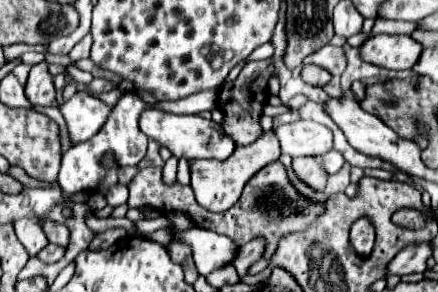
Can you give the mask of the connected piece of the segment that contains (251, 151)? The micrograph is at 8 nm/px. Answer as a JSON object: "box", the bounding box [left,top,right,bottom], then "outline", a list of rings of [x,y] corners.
{"box":[189,131,281,211],"outline":[[[273,131],[263,133],[257,141],[253,141],[253,145],[245,145],[245,147],[237,147],[233,151],[233,157],[225,159],[225,161],[213,161],[213,159],[191,159],[189,161],[189,169],[191,169],[191,181],[193,181],[193,191],[197,199],[205,199],[207,203],[201,203],[205,209],[209,211],[227,211],[231,205],[237,203],[243,185],[267,163],[279,159],[281,151],[279,151],[279,141],[273,135]]]}

